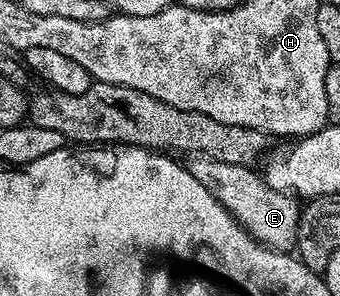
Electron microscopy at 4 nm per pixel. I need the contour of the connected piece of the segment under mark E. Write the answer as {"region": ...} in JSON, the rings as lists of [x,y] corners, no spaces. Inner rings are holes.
{"region":[[[192,156],[187,169],[227,211],[239,221],[241,228],[260,245],[276,249],[278,253],[291,253],[295,249],[299,227],[300,198],[269,187],[254,168],[233,163],[221,163],[211,157]]]}

